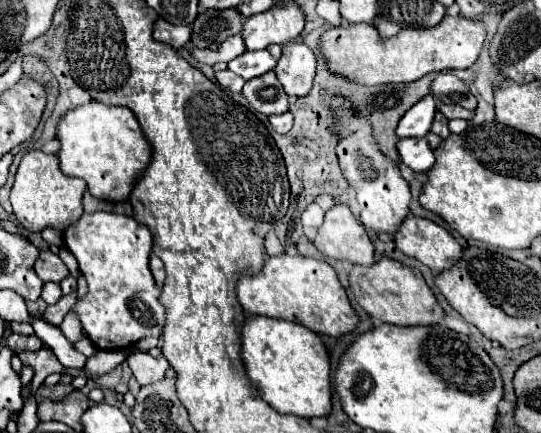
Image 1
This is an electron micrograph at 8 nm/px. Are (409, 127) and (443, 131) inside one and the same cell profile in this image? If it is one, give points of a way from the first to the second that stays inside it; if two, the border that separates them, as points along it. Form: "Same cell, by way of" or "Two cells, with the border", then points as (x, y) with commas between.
Two cells, with the border (430, 132), (437, 109)

